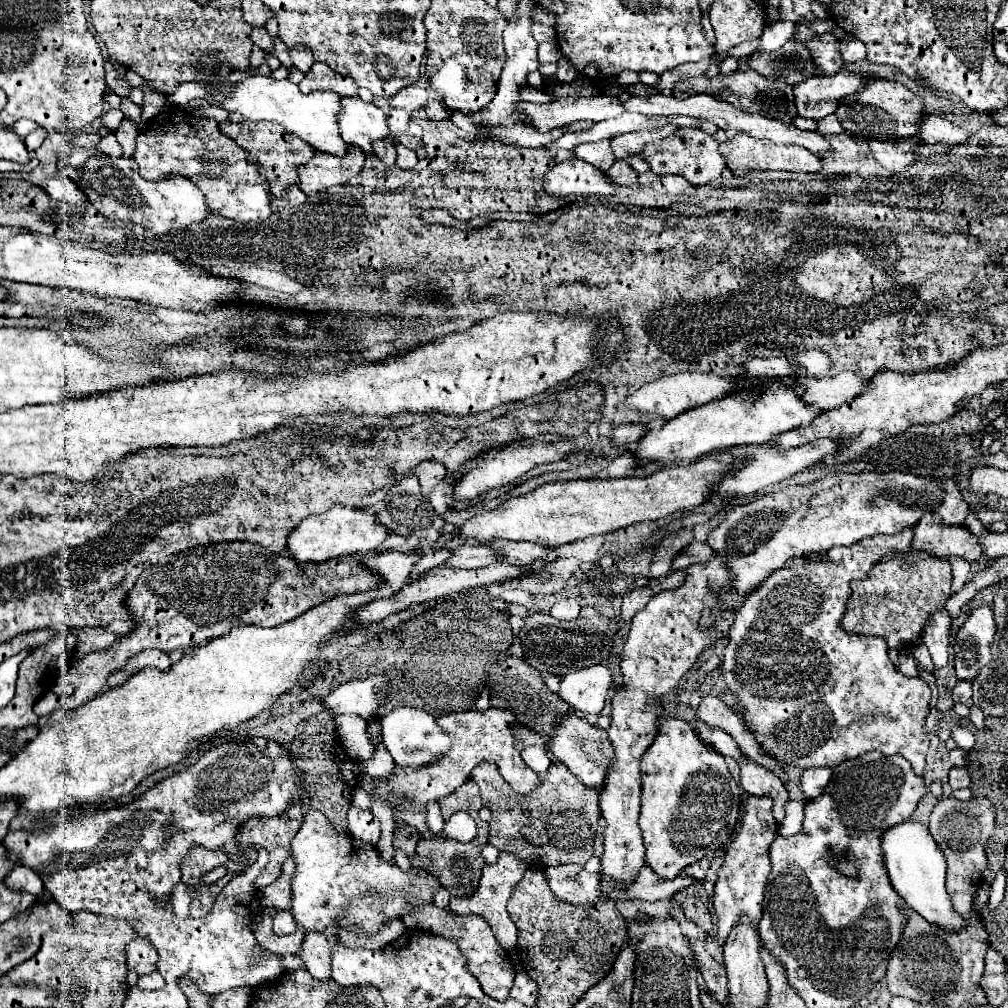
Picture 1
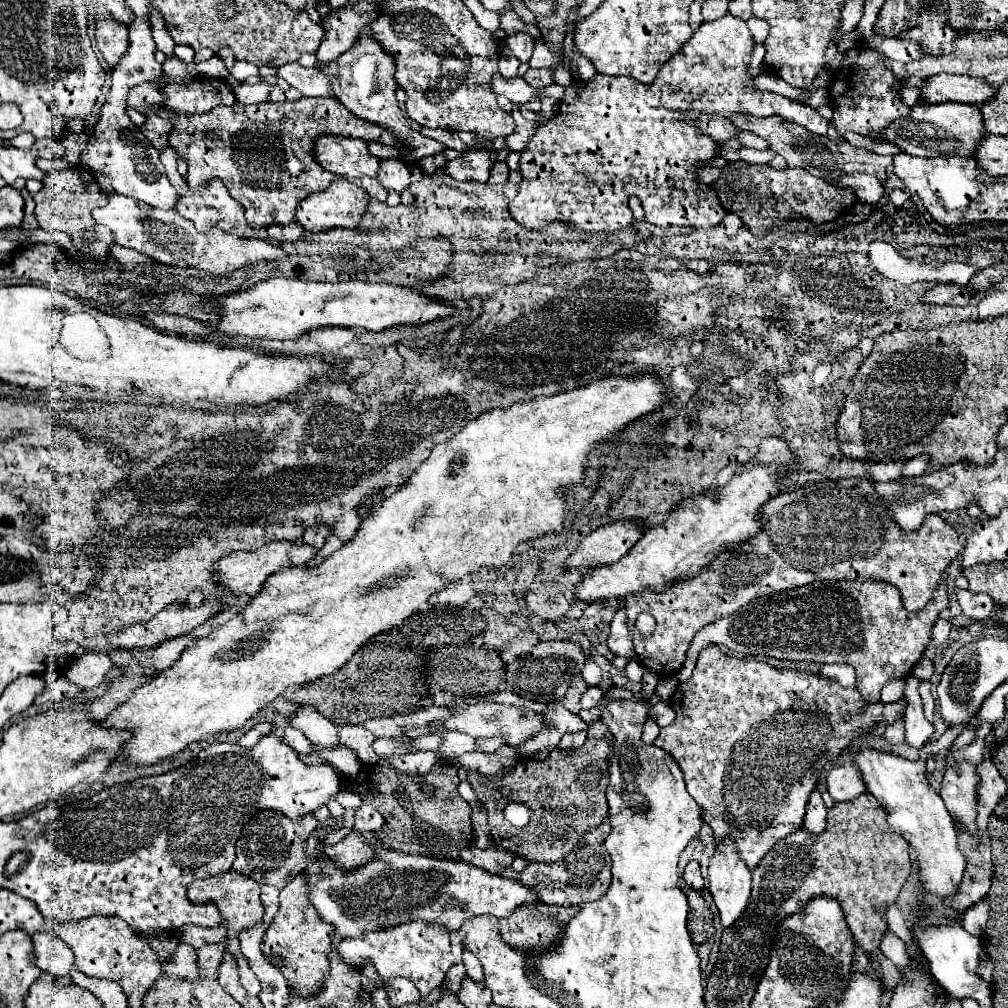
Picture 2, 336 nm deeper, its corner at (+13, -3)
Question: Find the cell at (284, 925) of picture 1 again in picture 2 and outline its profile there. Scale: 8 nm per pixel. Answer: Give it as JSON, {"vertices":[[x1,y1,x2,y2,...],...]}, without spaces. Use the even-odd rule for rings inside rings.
{"vertices":[[301,873,289,885,285,885,285,889,281,889,279,911,263,935,261,953,265,957,277,955,285,959,287,963,271,963,271,965,283,971,287,985,297,995,311,997,325,985,325,979,329,975,329,951,333,947,333,935,335,935,333,925,323,923,313,903,309,903,309,885,305,883,305,873]]}

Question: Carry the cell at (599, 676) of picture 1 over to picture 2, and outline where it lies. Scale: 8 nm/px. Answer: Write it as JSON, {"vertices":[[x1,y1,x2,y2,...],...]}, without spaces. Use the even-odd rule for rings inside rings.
{"vertices":[[589,687,581,697,581,707,583,709,591,709,601,701,601,697,603,697,603,691,599,687]]}

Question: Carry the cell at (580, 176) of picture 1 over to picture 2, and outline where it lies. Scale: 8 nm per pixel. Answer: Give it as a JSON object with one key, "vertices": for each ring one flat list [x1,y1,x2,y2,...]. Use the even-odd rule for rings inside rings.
{"vertices":[[727,13,713,23,701,23,689,43,685,43,685,47,661,67,651,85,641,85,631,77,611,77,601,73,595,73,589,81,573,77,573,83,565,89,565,95,559,101,557,117,549,123,543,123,537,129,537,135,529,141,529,147,521,153,519,171,523,181,519,183,517,197,509,203,511,217,529,231,541,231,551,221,563,221,589,233,613,233,629,225,627,199,637,195,645,209,647,223,653,223,661,229,709,229,719,225,725,217,725,209,721,207,713,187,699,181,699,165,711,163,717,157,717,143,695,127,695,121,701,113,721,115,727,119,731,119,735,113,751,117,781,115,783,119,791,119,817,135,827,135,829,127,829,121,809,105,799,105,797,101,777,93,749,89,745,83,753,81,753,77,747,73,751,51,753,37,747,29,747,23]]}

